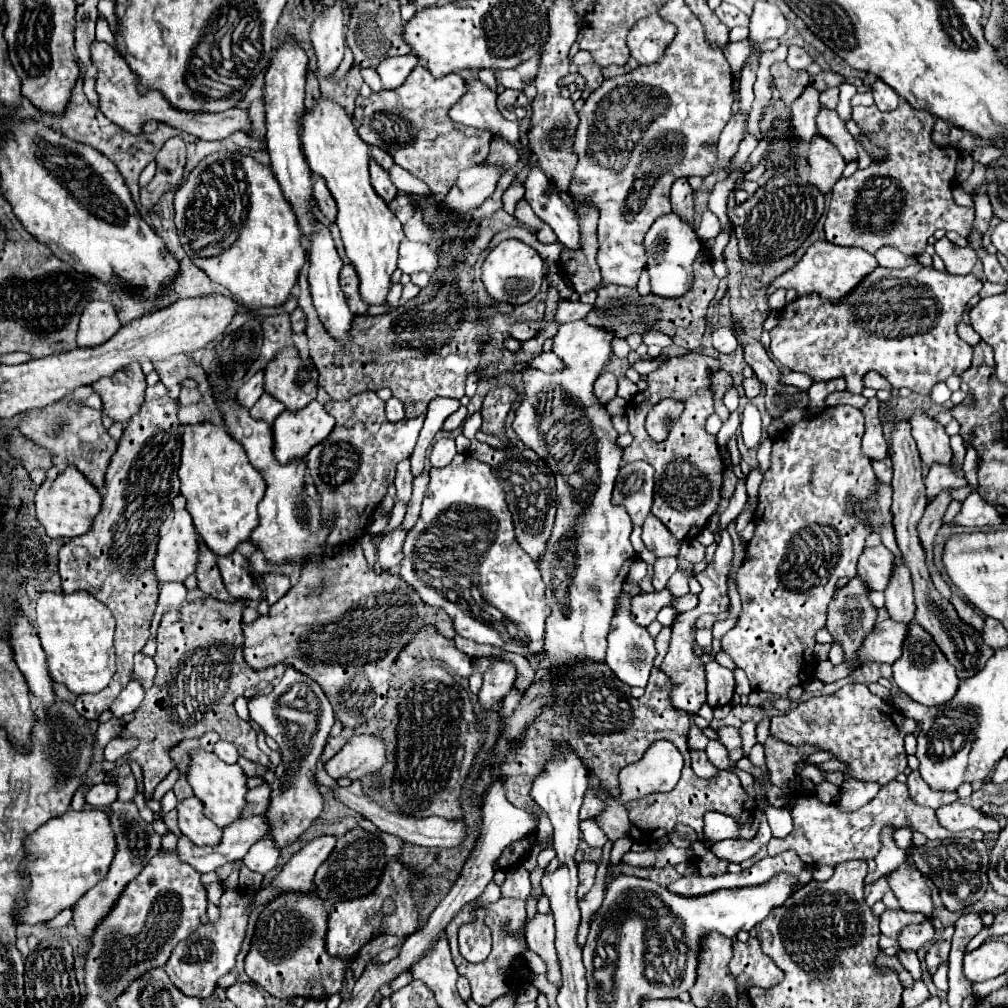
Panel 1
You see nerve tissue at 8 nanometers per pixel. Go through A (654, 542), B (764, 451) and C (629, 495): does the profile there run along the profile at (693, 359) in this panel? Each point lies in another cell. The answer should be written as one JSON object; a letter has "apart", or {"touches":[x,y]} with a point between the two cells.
{"A":{"touches":[666,527]},"B":"apart","C":{"touches":[653,477]}}

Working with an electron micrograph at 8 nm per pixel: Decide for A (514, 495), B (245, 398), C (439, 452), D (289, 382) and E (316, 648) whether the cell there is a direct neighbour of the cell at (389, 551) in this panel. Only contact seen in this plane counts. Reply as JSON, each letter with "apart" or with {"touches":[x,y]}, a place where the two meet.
{"A":"apart","B":"apart","C":"apart","D":"apart","E":{"touches":[386,571]}}

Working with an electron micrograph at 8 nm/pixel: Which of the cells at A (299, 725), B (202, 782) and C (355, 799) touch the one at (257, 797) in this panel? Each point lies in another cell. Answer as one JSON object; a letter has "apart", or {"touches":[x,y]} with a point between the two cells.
{"A":{"touches":[269,798]},"B":{"touches":[246,803]},"C":"apart"}

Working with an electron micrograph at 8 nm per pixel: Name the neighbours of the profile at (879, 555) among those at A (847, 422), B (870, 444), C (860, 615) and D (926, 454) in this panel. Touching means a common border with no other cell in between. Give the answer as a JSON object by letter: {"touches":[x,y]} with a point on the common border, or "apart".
{"A":{"touches":[858,559]},"B":"apart","C":{"touches":[865,581]},"D":"apart"}

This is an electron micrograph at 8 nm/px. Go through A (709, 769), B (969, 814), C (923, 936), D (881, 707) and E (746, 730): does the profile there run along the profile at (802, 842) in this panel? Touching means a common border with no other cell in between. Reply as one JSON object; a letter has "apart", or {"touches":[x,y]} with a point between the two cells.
{"A":"apart","B":{"touches":[954,831]},"C":"apart","D":{"touches":[888,781]},"E":"apart"}

